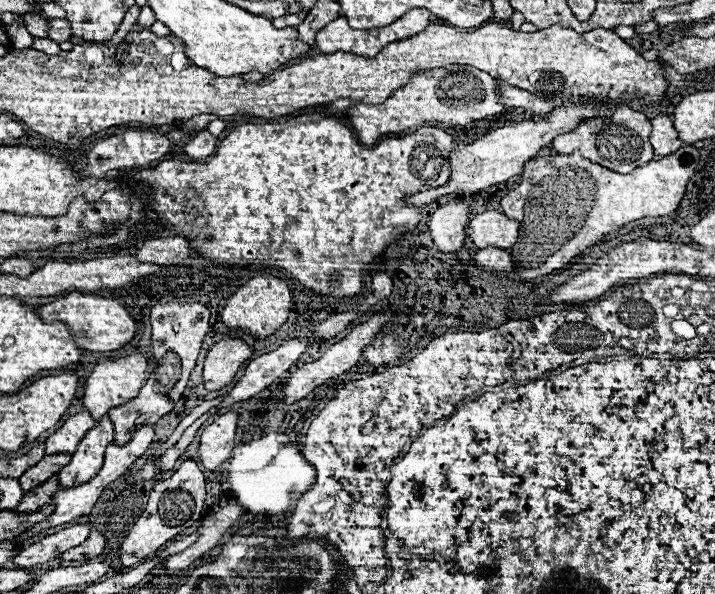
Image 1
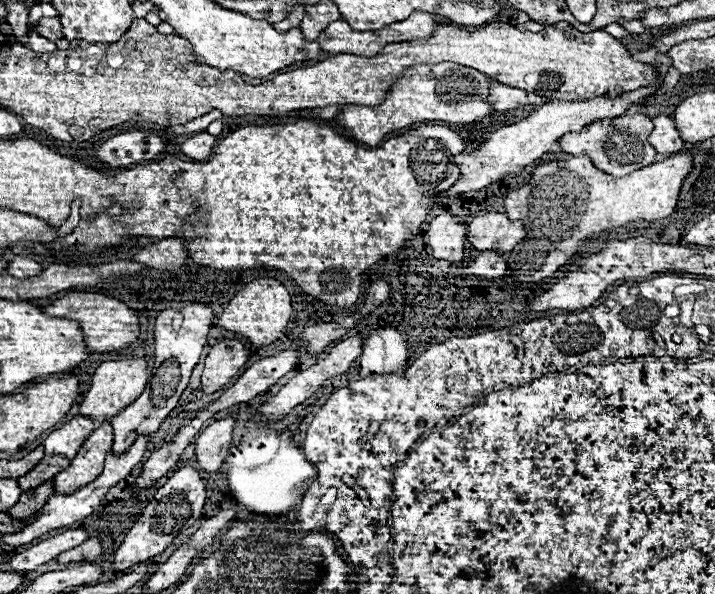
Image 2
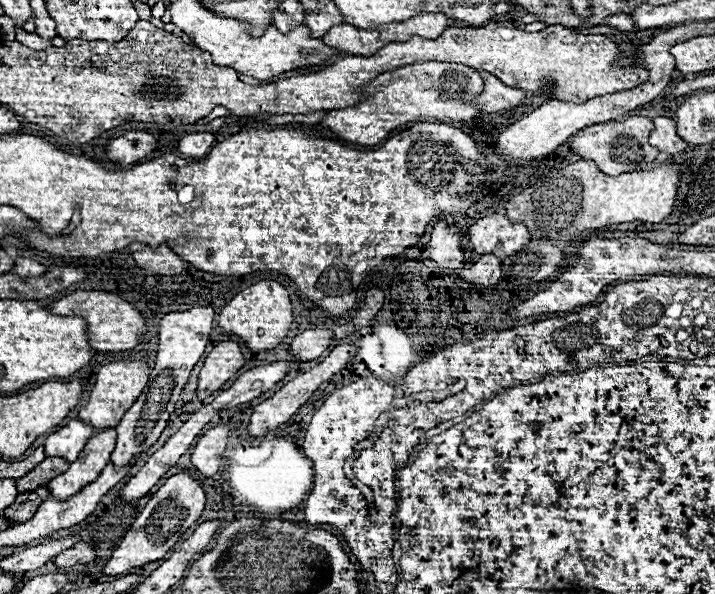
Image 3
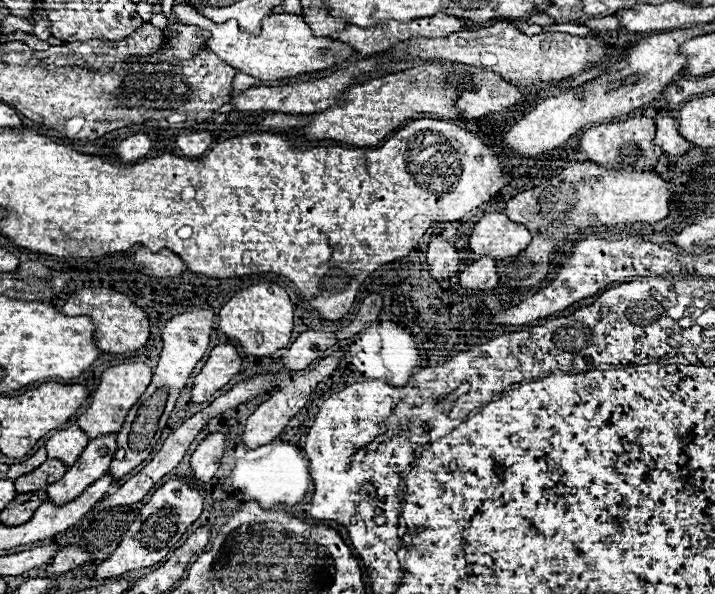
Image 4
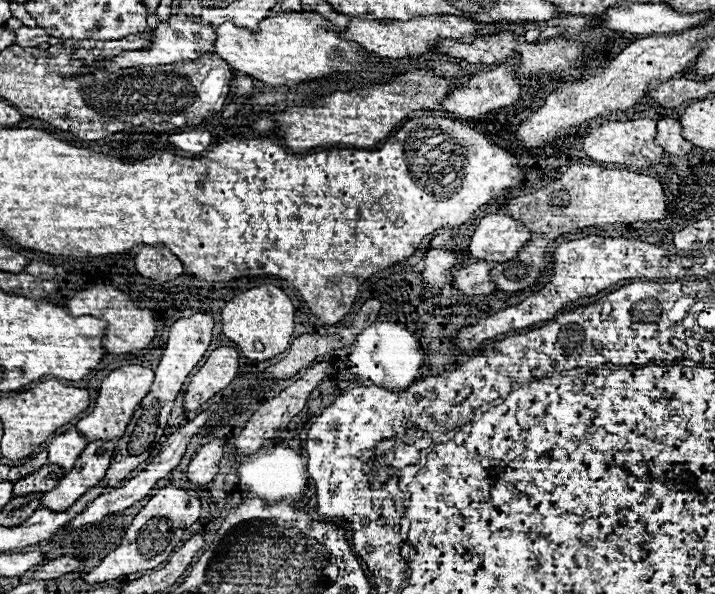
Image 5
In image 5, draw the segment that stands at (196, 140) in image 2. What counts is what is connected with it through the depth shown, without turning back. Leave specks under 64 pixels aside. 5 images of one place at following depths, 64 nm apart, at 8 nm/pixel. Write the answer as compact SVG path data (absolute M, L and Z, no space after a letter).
M192 130L192 132L180 132L180 134L172 134L170 142L188 152L190 156L200 156L208 144L210 144L210 132L200 132L200 130Z

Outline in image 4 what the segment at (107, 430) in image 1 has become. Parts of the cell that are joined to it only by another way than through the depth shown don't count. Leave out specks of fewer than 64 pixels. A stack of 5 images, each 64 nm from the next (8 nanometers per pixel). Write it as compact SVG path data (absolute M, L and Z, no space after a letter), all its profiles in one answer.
M116 434L92 438L80 458L68 468L68 472L46 488L48 500L54 500L54 504L66 504L66 500L80 496L90 484L94 484L94 480L98 480L98 476L108 472L114 450Z

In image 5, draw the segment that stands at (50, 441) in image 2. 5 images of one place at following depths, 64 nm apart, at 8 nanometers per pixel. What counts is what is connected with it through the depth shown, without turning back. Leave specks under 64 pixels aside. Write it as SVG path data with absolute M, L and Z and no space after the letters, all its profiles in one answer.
M70 428L62 434L58 434L50 444L48 444L48 460L52 464L62 464L64 472L70 470L70 464L74 464L74 460L78 460L78 456L82 454L82 448L86 448L86 440L84 436L76 430Z

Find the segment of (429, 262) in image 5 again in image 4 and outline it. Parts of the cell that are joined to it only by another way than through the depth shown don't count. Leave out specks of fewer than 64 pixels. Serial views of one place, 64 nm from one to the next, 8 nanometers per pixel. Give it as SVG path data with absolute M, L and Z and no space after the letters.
M440 234L432 236L432 242L428 244L426 250L426 262L430 266L432 278L436 278L436 280L446 280L454 272L460 270L458 252L456 252L454 244L450 240L442 238Z

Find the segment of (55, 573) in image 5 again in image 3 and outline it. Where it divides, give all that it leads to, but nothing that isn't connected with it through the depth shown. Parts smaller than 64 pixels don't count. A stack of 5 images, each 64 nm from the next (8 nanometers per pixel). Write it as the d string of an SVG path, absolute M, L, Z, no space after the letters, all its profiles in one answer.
M80 542L74 548L66 548L66 552L58 554L54 558L54 564L58 568L66 568L66 566L76 566L76 564L88 564L96 558L96 550L92 544L88 542Z

